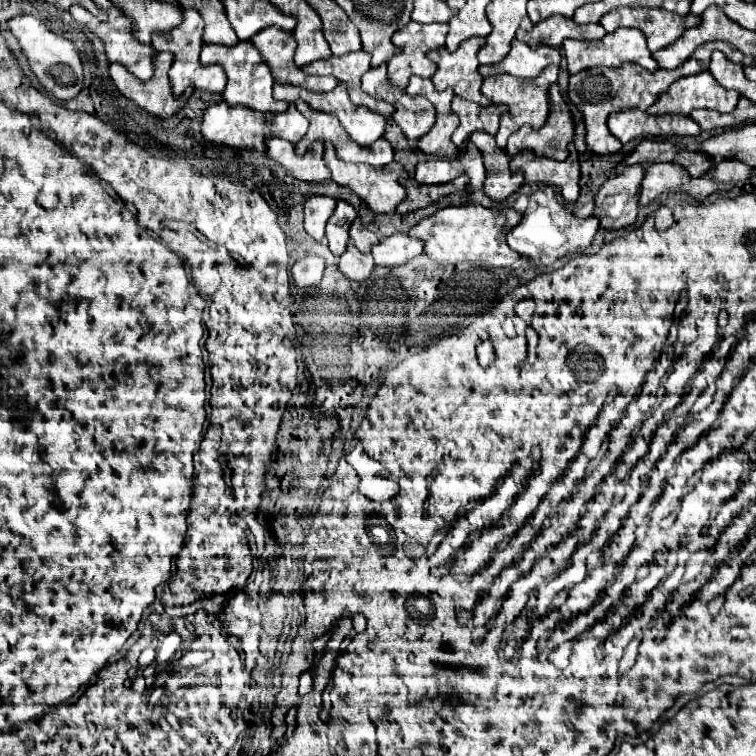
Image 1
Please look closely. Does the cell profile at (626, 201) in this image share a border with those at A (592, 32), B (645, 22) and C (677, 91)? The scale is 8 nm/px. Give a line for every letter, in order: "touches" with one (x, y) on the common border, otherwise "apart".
A: apart
B: apart
C: apart

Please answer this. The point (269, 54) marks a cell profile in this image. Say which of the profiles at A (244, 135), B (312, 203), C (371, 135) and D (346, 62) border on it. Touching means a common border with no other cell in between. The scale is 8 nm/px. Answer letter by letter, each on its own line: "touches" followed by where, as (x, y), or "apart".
A: apart
B: apart
C: touches (305, 87)
D: touches (320, 75)

